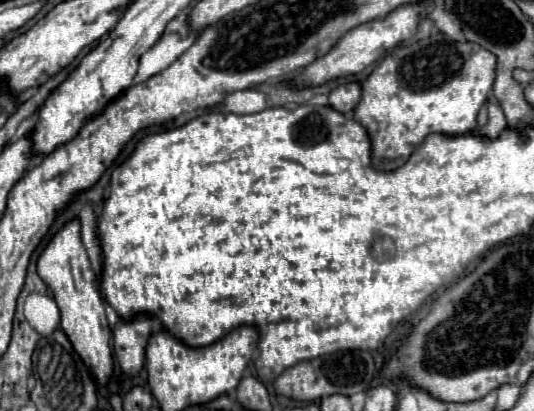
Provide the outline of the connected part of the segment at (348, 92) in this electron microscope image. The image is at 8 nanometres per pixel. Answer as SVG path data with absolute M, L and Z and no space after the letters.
M341 84L337 86L335 90L331 90L329 94L329 106L341 114L347 114L351 112L357 102L359 102L359 96L361 96L361 88L359 84Z

